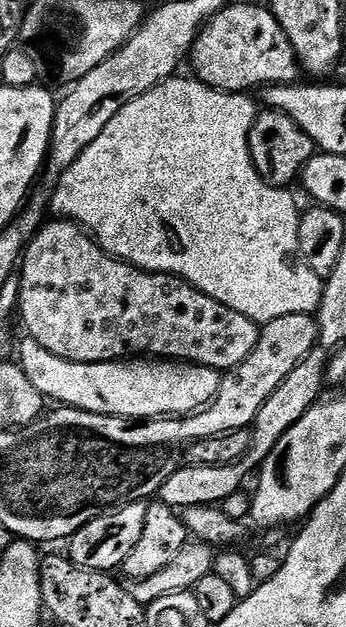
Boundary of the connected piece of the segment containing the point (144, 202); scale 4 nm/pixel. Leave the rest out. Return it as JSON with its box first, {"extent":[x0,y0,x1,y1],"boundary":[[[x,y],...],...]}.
{"extent":[49,77,325,325],"boundary":[[[194,77],[179,78],[166,79],[149,93],[129,101],[129,105],[125,105],[125,109],[121,109],[121,113],[117,113],[117,117],[113,117],[109,125],[105,125],[101,137],[97,137],[97,141],[93,141],[93,145],[89,145],[89,149],[85,149],[85,153],[81,153],[81,157],[77,157],[77,161],[59,179],[49,201],[50,210],[56,211],[54,214],[58,218],[78,223],[102,251],[108,251],[114,259],[132,263],[143,271],[154,271],[156,275],[175,275],[178,279],[184,279],[201,293],[213,297],[213,301],[221,301],[221,305],[229,305],[229,309],[245,313],[245,317],[260,325],[277,317],[315,315],[322,303],[325,280],[320,275],[315,275],[306,261],[299,258],[301,207],[295,204],[294,197],[290,195],[292,192],[286,187],[269,185],[253,165],[249,137],[255,124],[257,106],[251,100],[252,96],[234,91],[218,91]]]}

